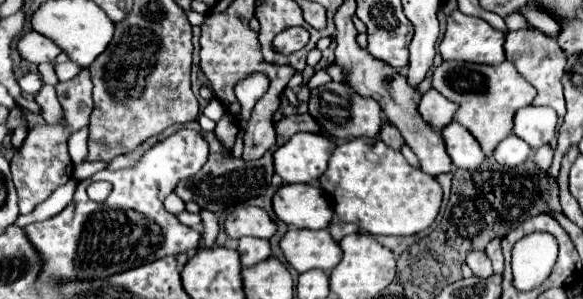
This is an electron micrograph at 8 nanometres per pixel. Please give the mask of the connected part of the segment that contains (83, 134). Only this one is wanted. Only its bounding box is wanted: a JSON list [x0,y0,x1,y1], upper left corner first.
[69,128,87,164]

